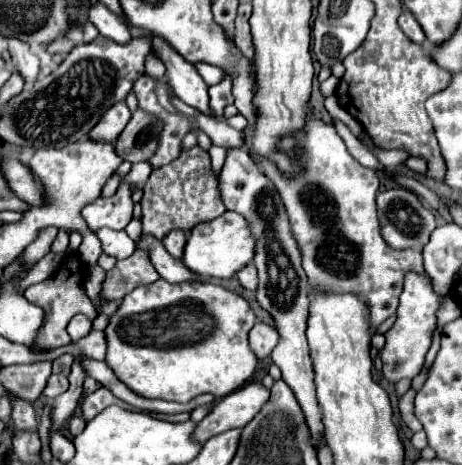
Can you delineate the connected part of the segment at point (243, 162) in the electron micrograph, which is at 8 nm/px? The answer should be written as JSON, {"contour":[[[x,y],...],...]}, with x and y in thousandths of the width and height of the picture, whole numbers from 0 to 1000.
{"contour":[[[494,320],[489,351],[476,368],[476,415],[498,454],[519,454],[519,462],[537,467],[537,480],[545,480],[545,501],[554,505],[554,523],[558,523],[550,570],[563,583],[554,639],[563,660],[584,669],[606,716],[606,733],[584,768],[606,789],[610,815],[636,841],[662,892],[662,910],[675,927],[675,944],[684,948],[701,931],[697,927],[701,914],[693,901],[693,875],[684,867],[680,798],[675,798],[667,738],[662,738],[662,703],[667,703],[662,690],[667,690],[667,652],[671,652],[667,600],[649,570],[649,540],[623,488],[623,462],[615,454],[615,441],[606,437],[602,411],[554,359],[554,351],[541,342],[532,320]]]}

